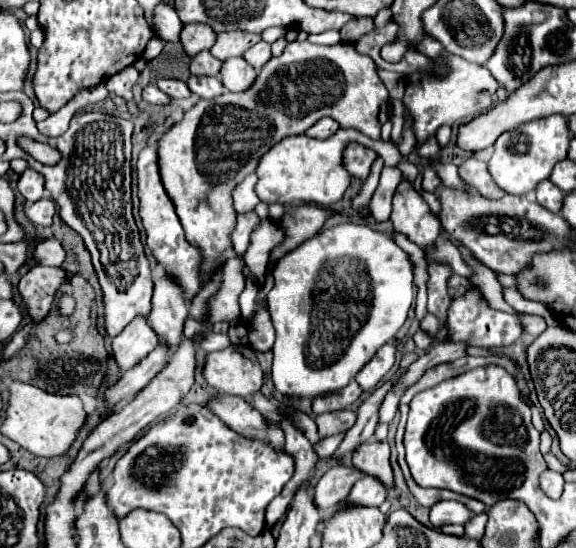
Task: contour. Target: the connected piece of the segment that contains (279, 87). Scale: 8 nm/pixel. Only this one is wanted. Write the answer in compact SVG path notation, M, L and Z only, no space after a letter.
M290 42L282 56L270 58L268 64L258 72L256 84L248 88L248 92L224 92L212 100L200 100L194 108L190 108L180 122L176 122L162 138L156 142L158 148L158 164L160 178L172 200L176 214L186 232L186 240L192 246L198 246L204 256L202 272L204 286L198 296L190 304L190 314L204 322L206 318L206 302L218 290L222 268L214 264L214 260L230 246L230 230L236 222L236 212L232 208L232 188L248 174L256 170L256 164L264 152L268 152L276 142L292 134L304 134L316 120L330 116L342 128L356 128L366 136L378 140L380 128L388 120L390 96L386 86L378 76L378 68L370 56L358 54L352 42L340 42L334 46L318 46L306 42Z

